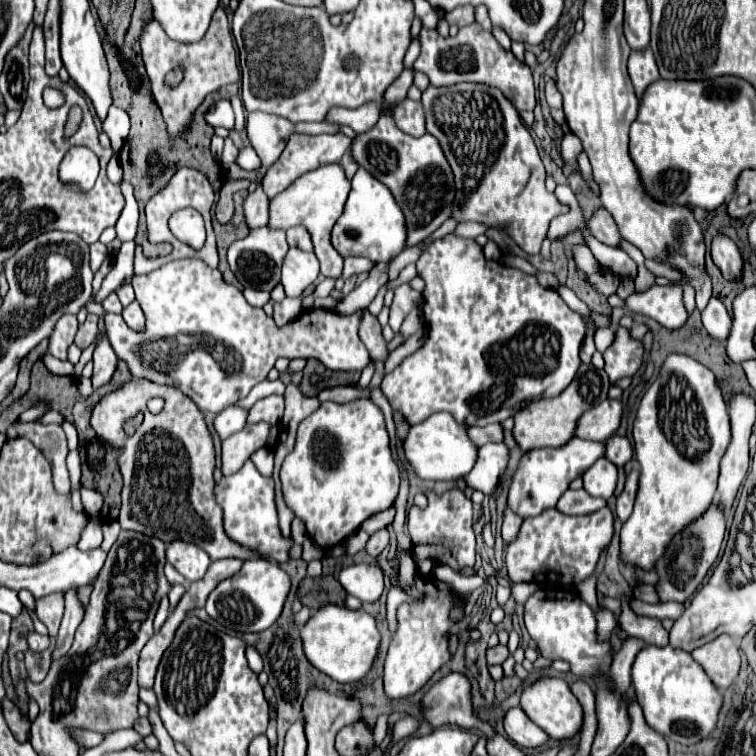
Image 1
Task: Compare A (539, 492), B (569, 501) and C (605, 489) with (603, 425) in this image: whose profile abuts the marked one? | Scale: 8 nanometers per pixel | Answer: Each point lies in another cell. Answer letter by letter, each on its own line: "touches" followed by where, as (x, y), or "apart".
A: touches (587, 439)
B: apart
C: apart

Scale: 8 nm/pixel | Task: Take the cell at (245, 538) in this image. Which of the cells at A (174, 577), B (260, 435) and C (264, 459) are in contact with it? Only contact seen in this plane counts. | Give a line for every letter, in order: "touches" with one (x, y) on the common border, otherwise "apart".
A: apart
B: touches (236, 470)
C: touches (258, 470)

